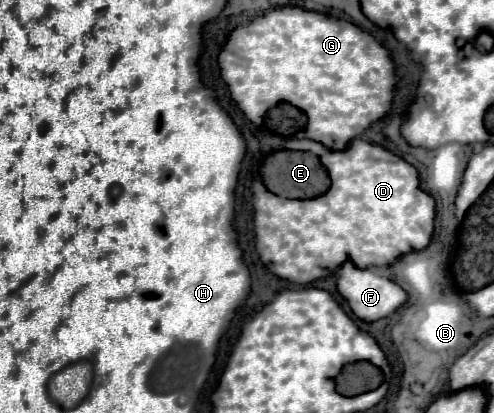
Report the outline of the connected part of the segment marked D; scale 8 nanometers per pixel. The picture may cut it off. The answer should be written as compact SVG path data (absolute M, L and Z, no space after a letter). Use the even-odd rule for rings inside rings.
M288 139L282 147L286 149L300 149L300 151L314 151L318 153L322 165L330 171L332 187L318 199L310 201L292 201L282 199L266 188L260 181L252 184L254 229L256 229L256 251L264 265L278 277L288 279L298 285L312 283L320 277L334 275L344 261L354 261L356 267L370 267L370 265L388 265L400 259L410 251L420 251L430 245L430 237L434 233L434 217L436 217L436 203L434 197L428 195L420 187L418 171L414 165L404 161L400 155L392 151L368 143L364 139L354 139L346 151L332 151L318 141L310 139ZM300 245L308 245L308 249L296 249Z

